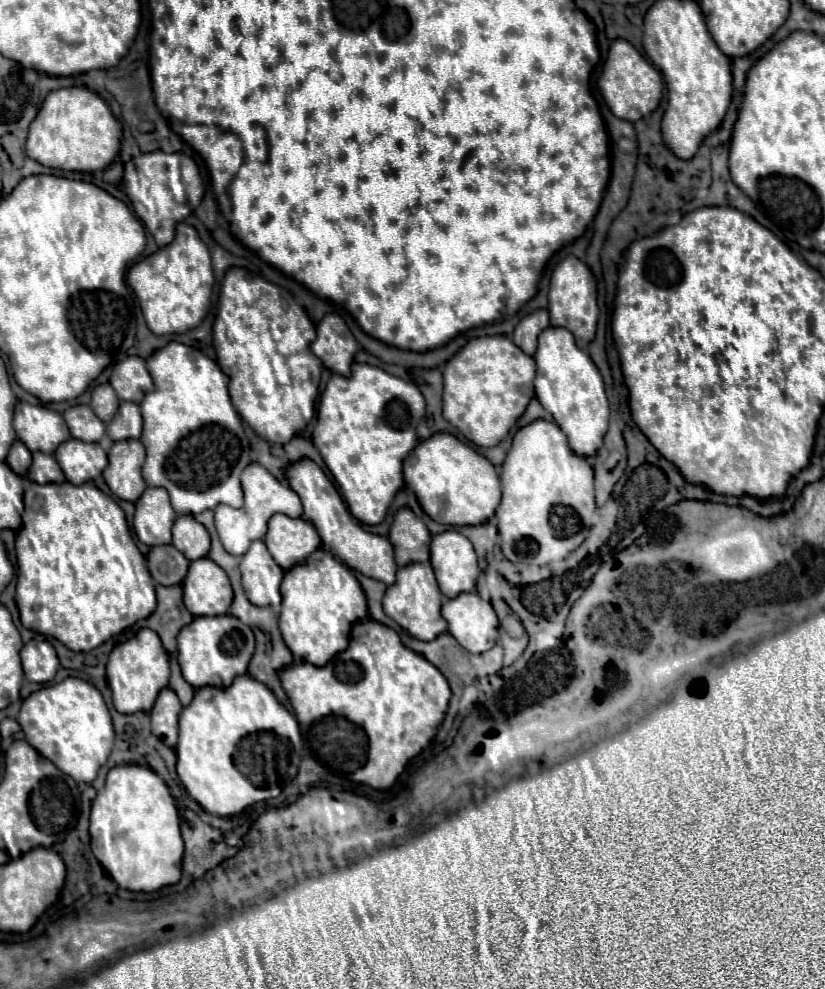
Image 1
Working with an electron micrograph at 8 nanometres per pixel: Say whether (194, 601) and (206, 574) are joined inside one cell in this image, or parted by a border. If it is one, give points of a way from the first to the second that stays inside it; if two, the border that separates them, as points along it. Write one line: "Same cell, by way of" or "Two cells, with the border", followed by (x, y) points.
Same cell, by way of (188, 587), (196, 574)

